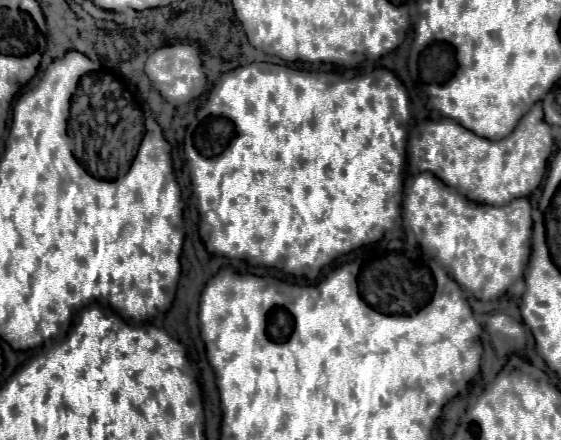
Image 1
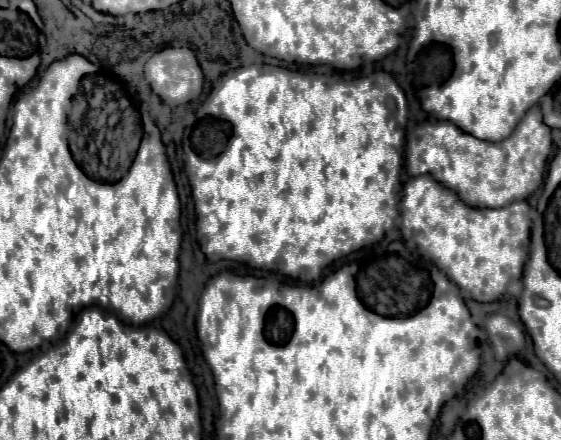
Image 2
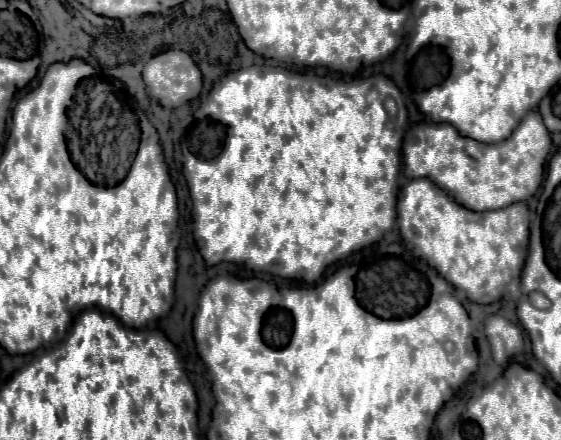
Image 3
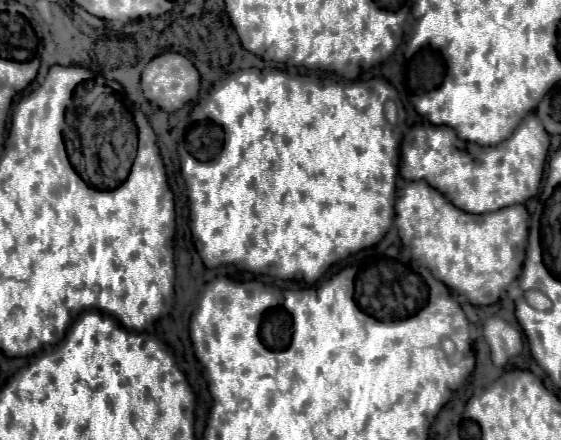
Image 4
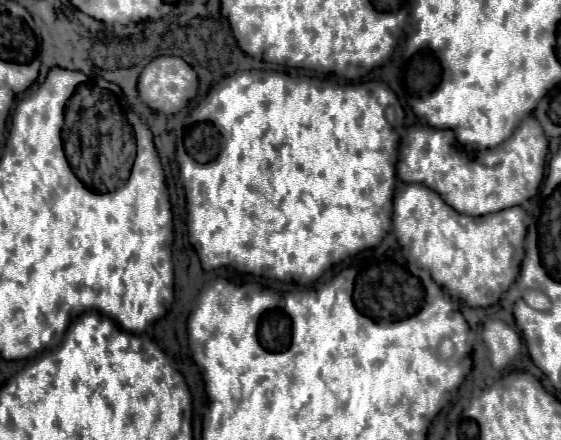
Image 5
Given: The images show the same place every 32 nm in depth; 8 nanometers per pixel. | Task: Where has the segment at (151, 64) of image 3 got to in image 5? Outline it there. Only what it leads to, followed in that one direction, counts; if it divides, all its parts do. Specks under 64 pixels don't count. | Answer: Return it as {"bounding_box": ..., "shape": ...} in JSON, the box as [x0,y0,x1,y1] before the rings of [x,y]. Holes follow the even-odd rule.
{"bounding_box":[136,56,198,116],"shape":[[[166,56],[166,58],[154,58],[150,64],[146,64],[146,68],[140,72],[136,88],[142,102],[148,108],[170,116],[170,114],[180,112],[186,106],[186,102],[196,94],[198,78],[196,78],[196,72],[182,58]]]}

